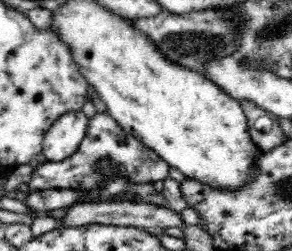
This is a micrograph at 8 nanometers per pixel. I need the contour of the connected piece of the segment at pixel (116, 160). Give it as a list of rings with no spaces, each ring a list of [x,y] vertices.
[[[96,112],[89,119],[85,138],[70,157],[62,161],[47,161],[34,169],[34,174],[29,180],[30,190],[85,189],[85,191],[92,191],[92,189],[104,187],[104,176],[102,172],[98,172],[98,163],[104,161],[104,157],[111,165],[115,165],[119,175],[136,185],[164,181],[170,171],[170,164],[162,159],[162,156],[154,153],[152,148],[146,147],[134,135],[122,129],[110,114]]]

